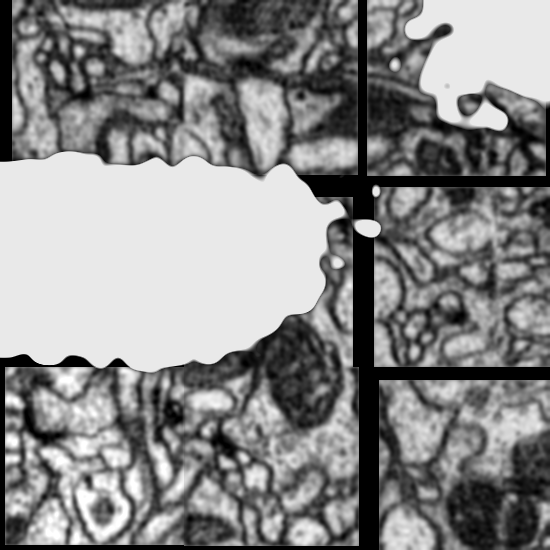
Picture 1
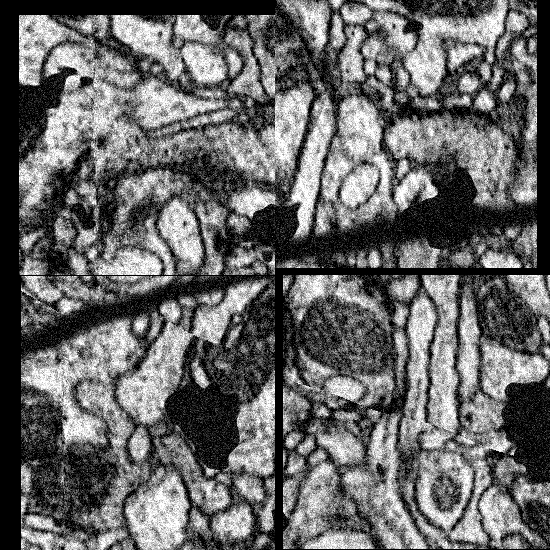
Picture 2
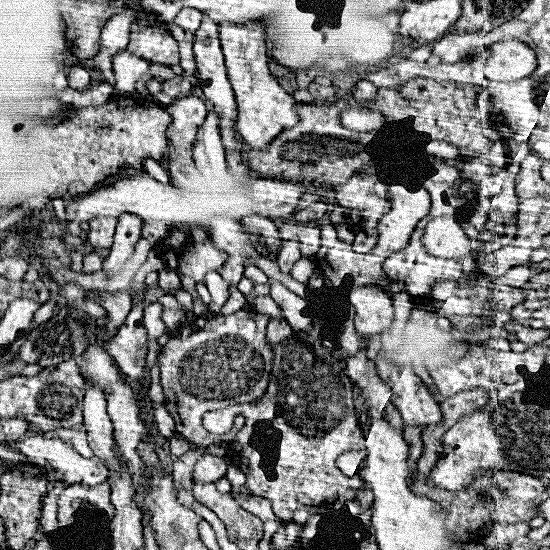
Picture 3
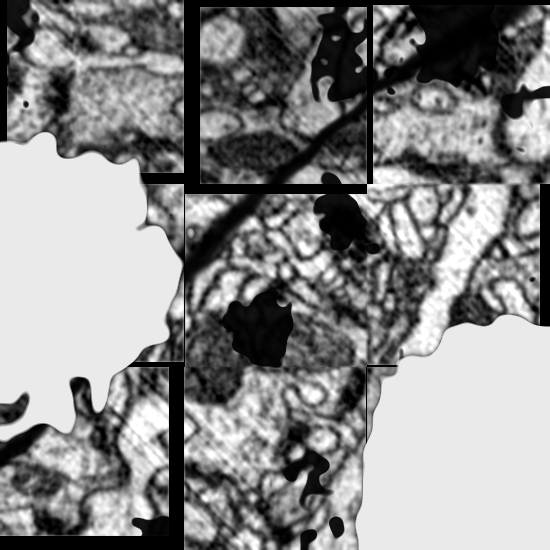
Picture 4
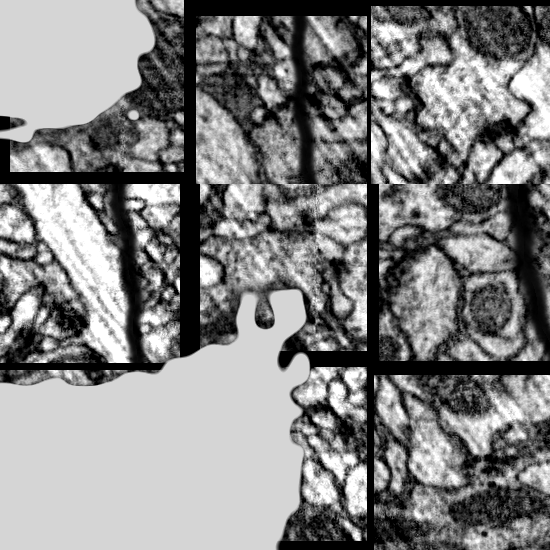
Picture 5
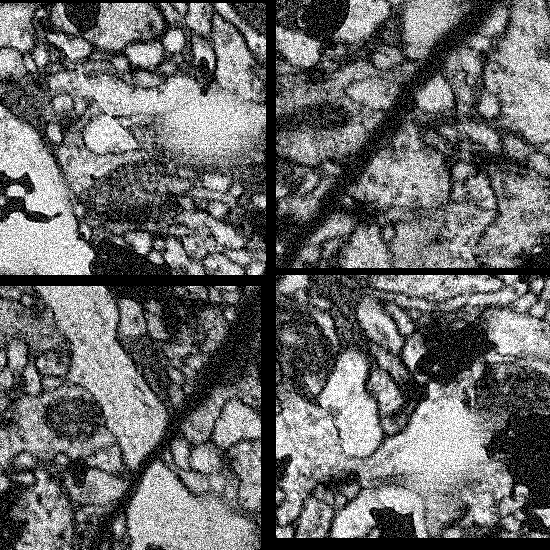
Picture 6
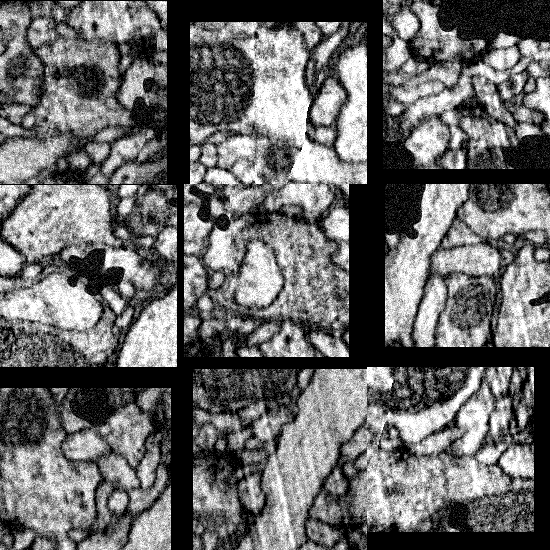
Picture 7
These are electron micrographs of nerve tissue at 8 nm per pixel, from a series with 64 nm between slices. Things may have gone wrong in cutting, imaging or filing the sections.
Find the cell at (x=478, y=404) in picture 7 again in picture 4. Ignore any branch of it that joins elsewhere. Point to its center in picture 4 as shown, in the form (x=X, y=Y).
(x=311, y=106)

